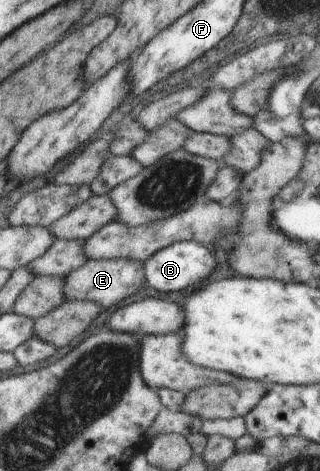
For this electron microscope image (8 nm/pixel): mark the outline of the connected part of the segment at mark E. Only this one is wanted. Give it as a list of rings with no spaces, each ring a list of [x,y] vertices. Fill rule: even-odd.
[[[88,260],[64,278],[63,295],[65,300],[93,301],[99,307],[110,308],[126,297],[135,295],[145,282],[143,264],[139,261]]]

